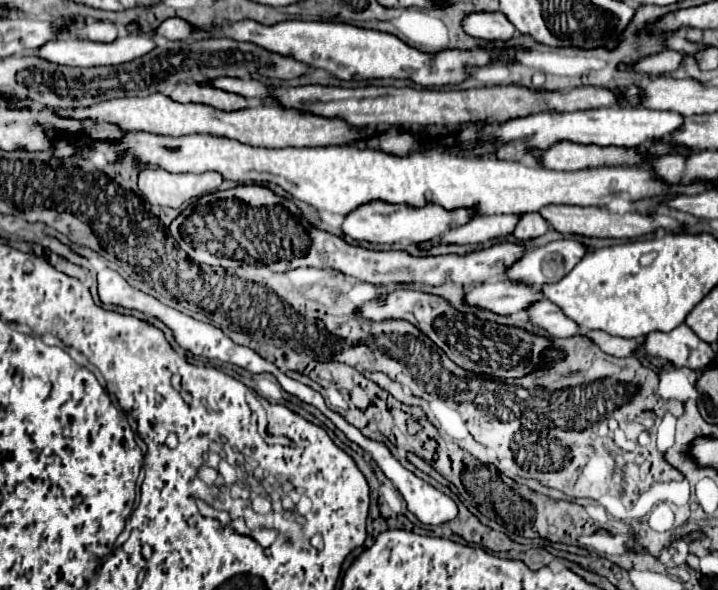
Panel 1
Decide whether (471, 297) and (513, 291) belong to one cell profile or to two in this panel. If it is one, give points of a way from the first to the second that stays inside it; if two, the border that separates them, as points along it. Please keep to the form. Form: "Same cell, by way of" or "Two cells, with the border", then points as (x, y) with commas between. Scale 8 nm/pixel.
Same cell, by way of (492, 295)

